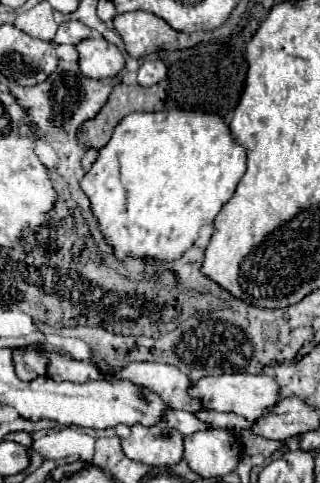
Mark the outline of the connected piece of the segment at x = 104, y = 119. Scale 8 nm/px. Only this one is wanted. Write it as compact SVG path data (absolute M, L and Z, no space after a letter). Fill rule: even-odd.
M116 84L106 106L98 112L96 118L84 122L78 128L78 140L90 148L104 148L108 138L112 138L112 130L134 112L158 112L164 108L166 92L164 88L156 86L130 86L130 84Z

